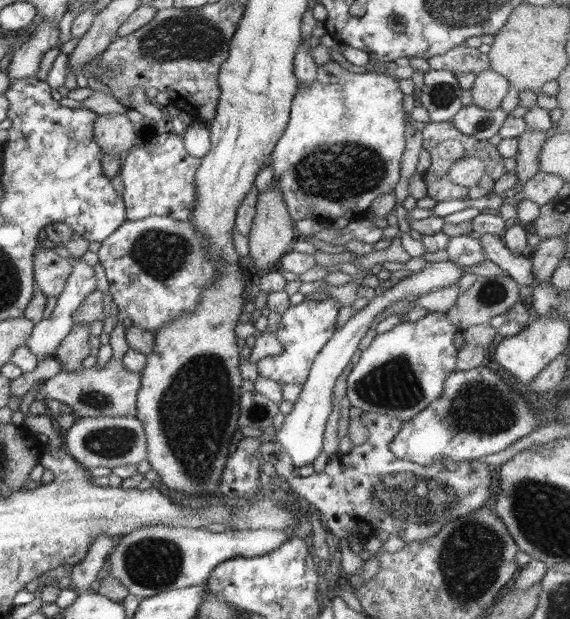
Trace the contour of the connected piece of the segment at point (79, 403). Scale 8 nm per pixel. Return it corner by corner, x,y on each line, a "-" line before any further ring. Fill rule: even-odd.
104,294
102,304
107,311
107,316
116,317
116,327
110,332
113,358
102,367
98,367
96,364
90,369
83,368
80,373
62,371
51,376
43,382
38,396
42,400
56,400
68,405
71,407
76,420
86,417
135,417
137,412
137,395
142,388
141,374
126,369
122,363
124,354
129,350
129,345
125,340
122,315
120,315
110,294

